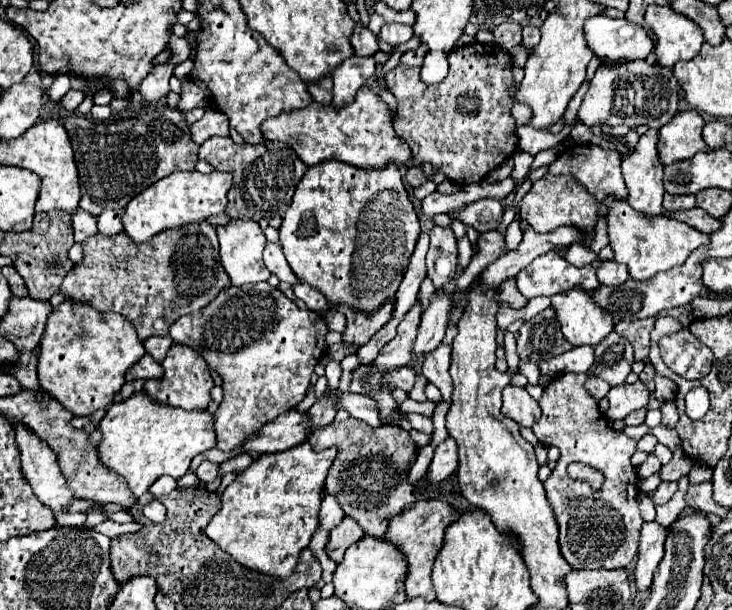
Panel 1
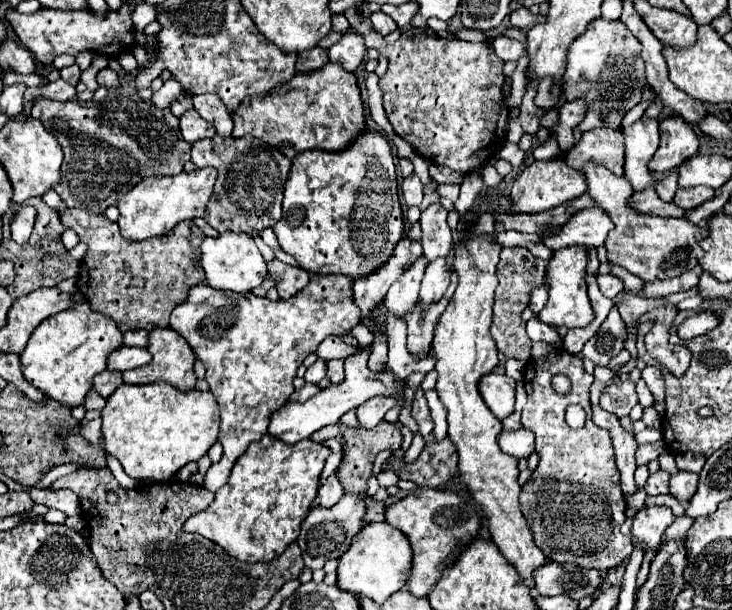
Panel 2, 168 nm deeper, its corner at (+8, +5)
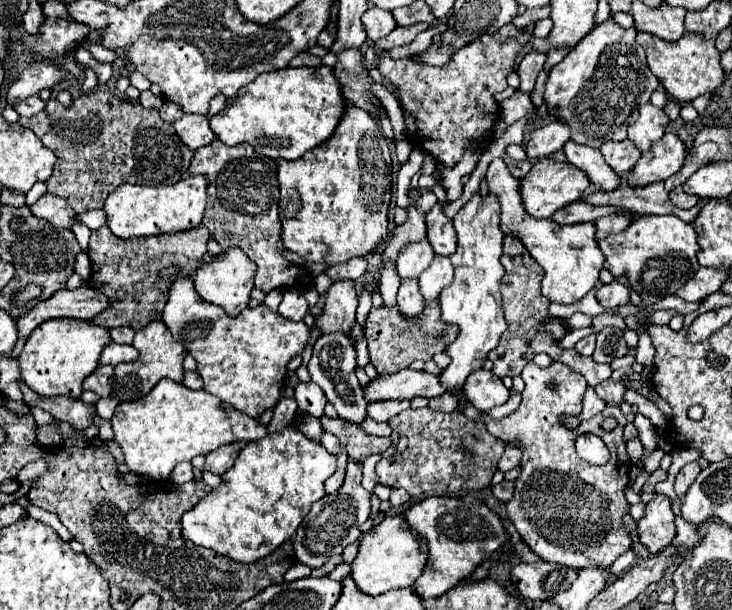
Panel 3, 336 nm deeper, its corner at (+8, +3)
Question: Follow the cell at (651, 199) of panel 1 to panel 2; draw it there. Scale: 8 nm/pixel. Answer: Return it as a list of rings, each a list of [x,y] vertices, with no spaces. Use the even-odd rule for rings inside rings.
[[[642,116],[632,126],[622,128],[626,142],[626,178],[634,190],[644,190],[654,184],[654,174],[648,170],[648,162],[658,148],[658,120]]]

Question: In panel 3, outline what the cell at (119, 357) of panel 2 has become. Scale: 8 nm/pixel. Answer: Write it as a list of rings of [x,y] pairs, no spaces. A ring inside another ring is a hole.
[[[110,342],[102,350],[102,358],[100,358],[102,364],[110,364],[110,366],[116,366],[120,362],[134,362],[134,360],[138,360],[138,350],[134,346],[124,346],[116,342]]]

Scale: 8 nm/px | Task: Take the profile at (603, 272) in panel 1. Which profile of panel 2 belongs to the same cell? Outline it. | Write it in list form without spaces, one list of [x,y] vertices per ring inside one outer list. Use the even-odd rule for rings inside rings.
[[[612,274],[598,276],[598,286],[600,286],[600,292],[602,292],[606,298],[610,298],[610,300],[614,300],[614,298],[624,290],[622,280],[616,278],[616,276],[612,276]]]

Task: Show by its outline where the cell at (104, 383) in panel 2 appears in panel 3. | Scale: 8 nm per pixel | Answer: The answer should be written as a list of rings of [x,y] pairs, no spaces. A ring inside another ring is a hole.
[[[98,366],[86,380],[84,380],[84,390],[96,392],[98,396],[110,396],[112,394],[112,366]]]

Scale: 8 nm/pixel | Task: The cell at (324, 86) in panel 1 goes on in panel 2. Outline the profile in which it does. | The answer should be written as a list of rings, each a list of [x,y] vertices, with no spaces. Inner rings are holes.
[[[316,46],[314,50],[306,50],[298,54],[296,72],[312,72],[312,70],[322,68],[324,64],[328,64],[328,52]]]

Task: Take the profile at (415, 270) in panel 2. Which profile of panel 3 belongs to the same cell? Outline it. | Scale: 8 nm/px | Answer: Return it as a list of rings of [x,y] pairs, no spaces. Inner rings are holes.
[[[428,240],[406,246],[400,252],[398,262],[396,262],[398,276],[406,278],[406,280],[416,280],[430,266],[432,258],[434,258],[434,252],[432,252]]]

